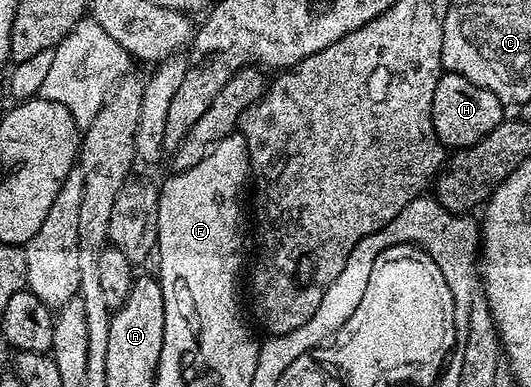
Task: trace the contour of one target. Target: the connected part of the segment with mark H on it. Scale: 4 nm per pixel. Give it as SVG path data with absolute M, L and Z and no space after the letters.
M443 72L436 83L436 91L432 95L432 123L443 145L451 150L467 149L487 137L503 121L502 112L503 103L495 93L476 87L476 83L464 79L464 75Z

